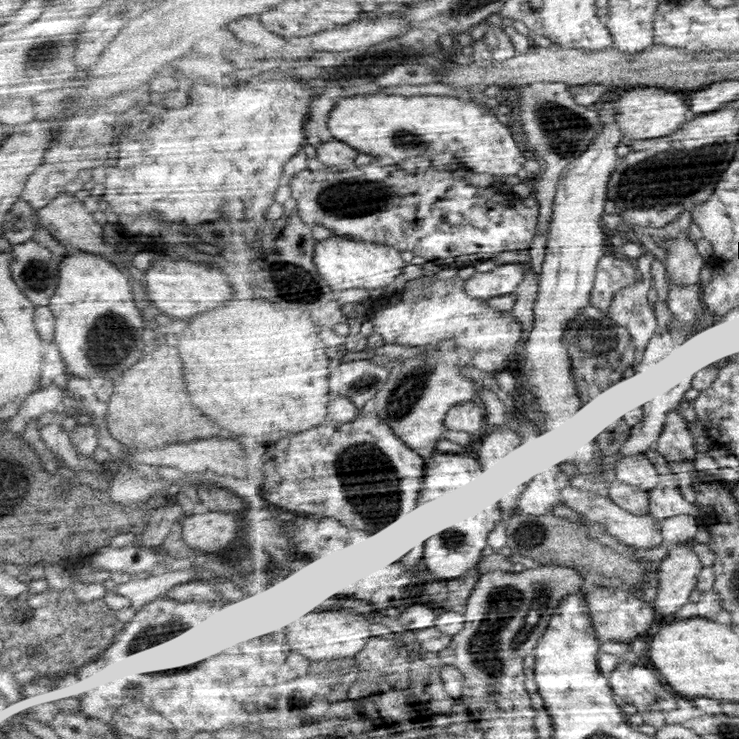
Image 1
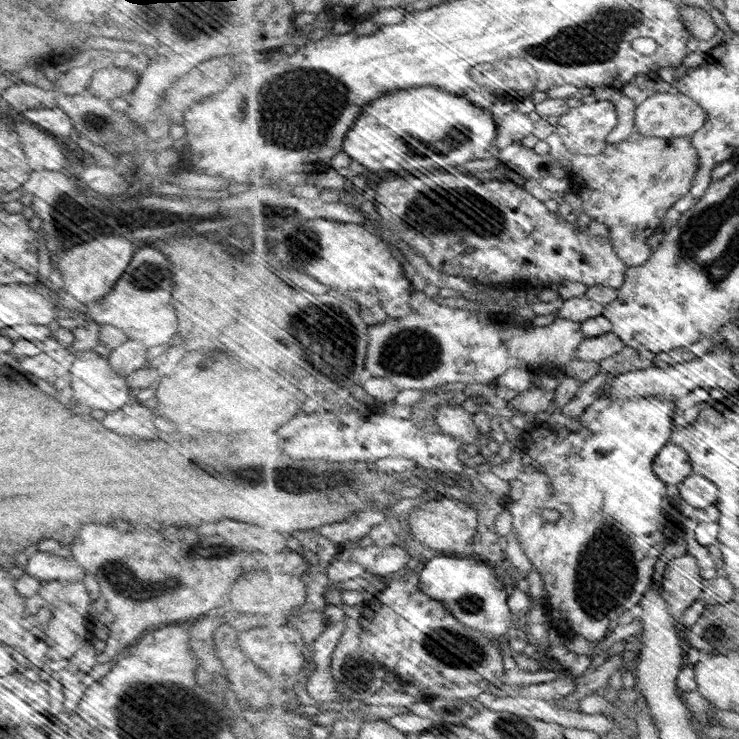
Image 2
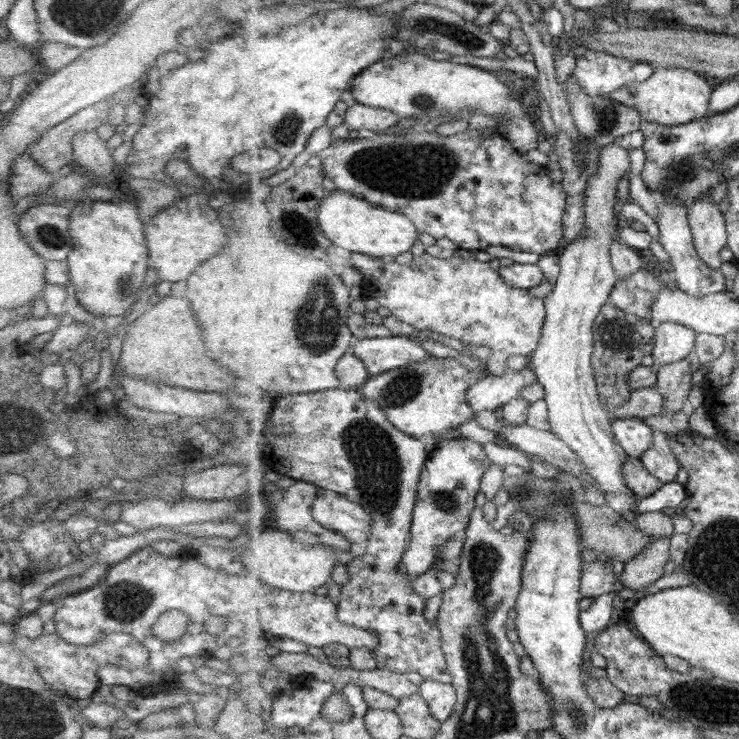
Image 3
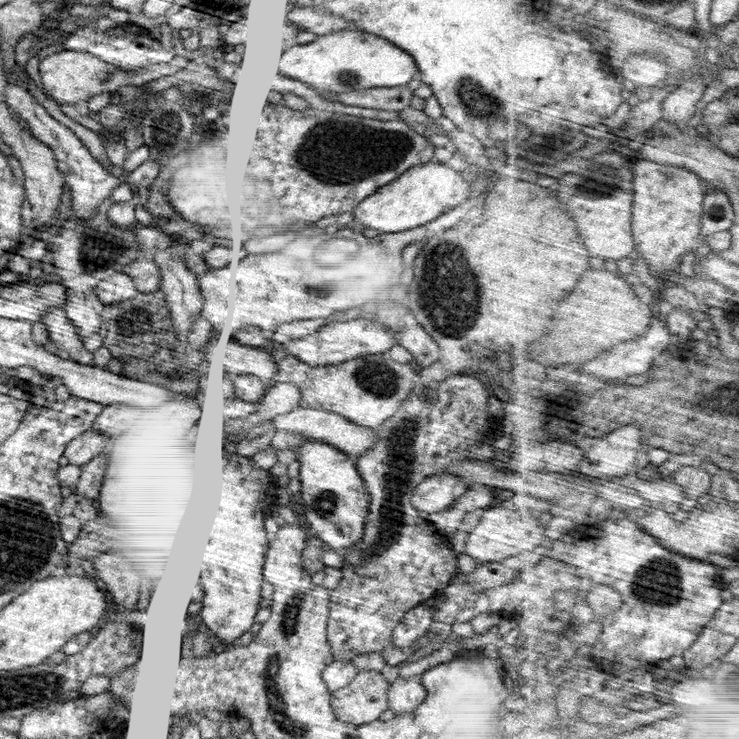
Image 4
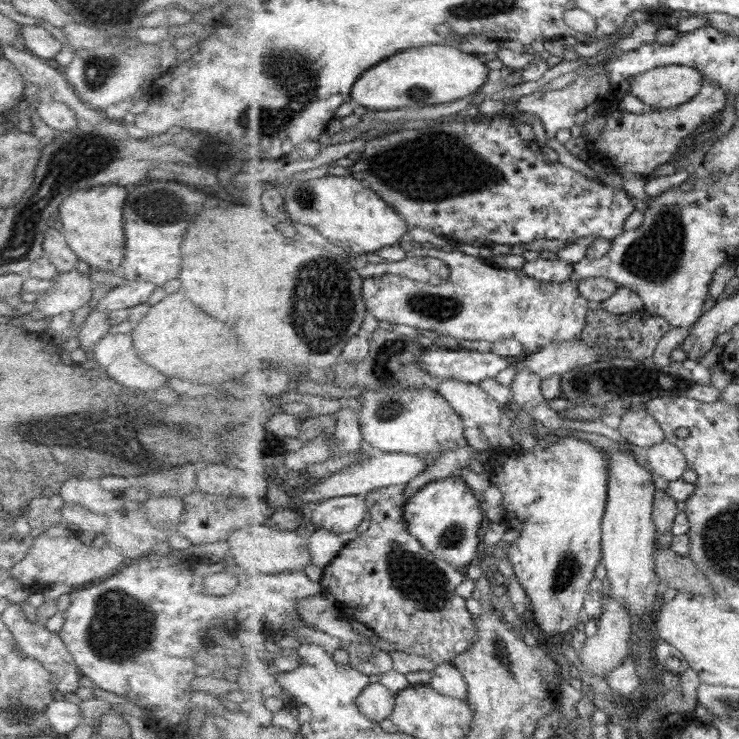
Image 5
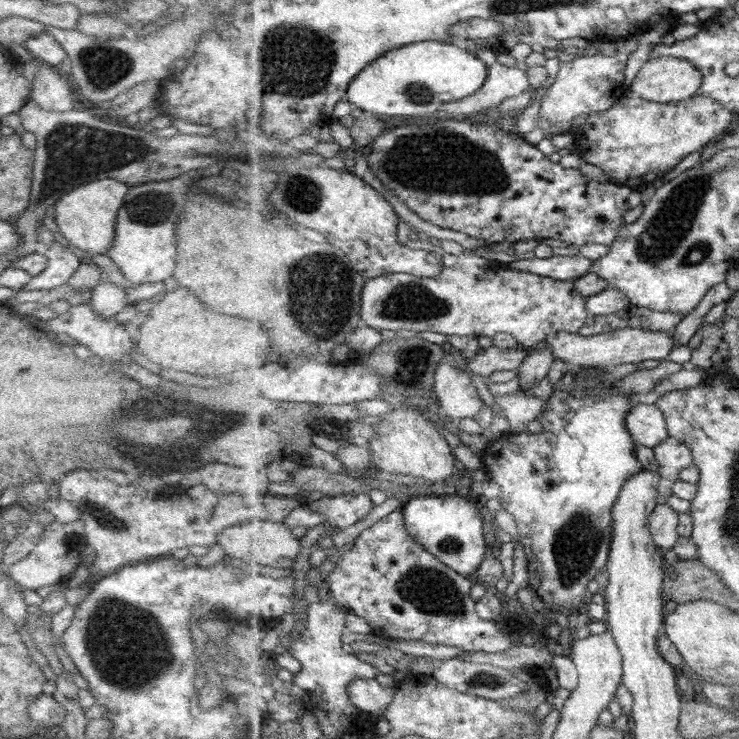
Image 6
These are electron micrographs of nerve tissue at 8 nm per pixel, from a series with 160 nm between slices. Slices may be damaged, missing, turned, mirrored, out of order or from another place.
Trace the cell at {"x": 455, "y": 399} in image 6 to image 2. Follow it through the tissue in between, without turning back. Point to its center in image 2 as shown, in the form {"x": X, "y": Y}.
{"x": 453, "y": 420}

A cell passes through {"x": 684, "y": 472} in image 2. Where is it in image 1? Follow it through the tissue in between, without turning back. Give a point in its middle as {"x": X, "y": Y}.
{"x": 639, "y": 471}

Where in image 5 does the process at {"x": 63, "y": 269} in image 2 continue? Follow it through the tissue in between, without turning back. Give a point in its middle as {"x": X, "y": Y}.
{"x": 91, "y": 219}

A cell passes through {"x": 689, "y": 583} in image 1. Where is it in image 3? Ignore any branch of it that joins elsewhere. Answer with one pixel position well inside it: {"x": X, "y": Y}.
{"x": 647, "y": 569}

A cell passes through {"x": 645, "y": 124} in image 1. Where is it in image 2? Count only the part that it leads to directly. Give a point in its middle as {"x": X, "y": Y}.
{"x": 670, "y": 115}

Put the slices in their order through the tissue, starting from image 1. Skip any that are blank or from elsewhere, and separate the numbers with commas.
1, 3, 4, 5, 6, 2

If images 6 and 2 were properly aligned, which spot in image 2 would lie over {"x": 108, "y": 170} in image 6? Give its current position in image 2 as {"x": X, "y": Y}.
{"x": 112, "y": 236}

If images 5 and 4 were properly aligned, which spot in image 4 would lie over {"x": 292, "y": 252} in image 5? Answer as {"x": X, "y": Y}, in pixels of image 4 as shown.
{"x": 476, "y": 230}

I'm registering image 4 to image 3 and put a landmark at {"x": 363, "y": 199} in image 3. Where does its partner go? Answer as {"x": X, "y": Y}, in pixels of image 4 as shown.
{"x": 404, "y": 179}

